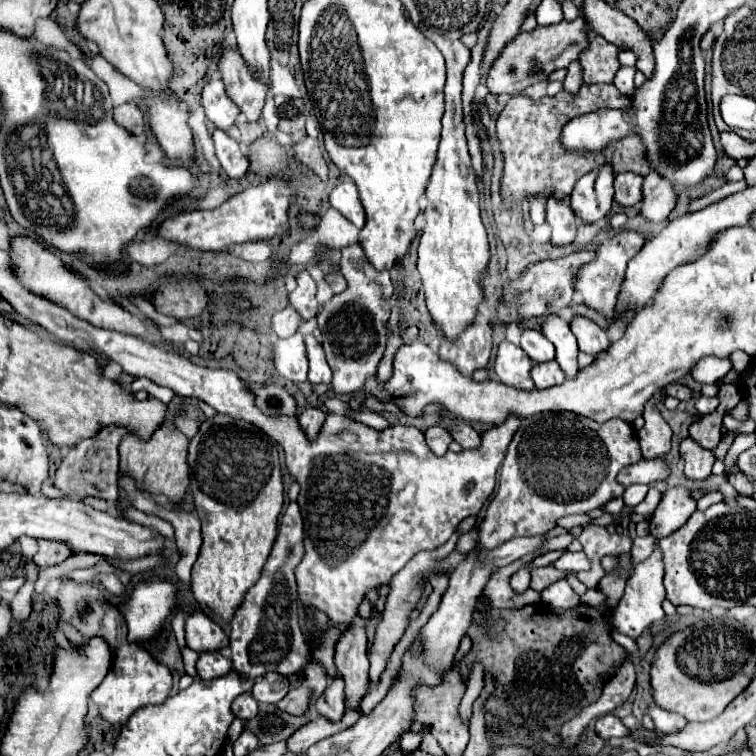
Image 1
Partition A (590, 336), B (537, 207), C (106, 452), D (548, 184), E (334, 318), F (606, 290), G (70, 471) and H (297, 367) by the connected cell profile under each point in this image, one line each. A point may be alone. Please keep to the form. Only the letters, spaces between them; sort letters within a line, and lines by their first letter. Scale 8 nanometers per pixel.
A
B
C G
D
E
F
H

